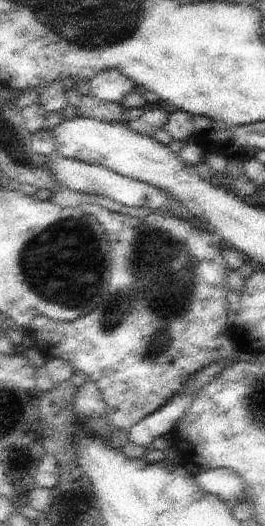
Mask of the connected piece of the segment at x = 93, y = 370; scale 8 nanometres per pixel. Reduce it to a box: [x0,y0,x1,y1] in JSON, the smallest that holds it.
[28,204,238,430]

